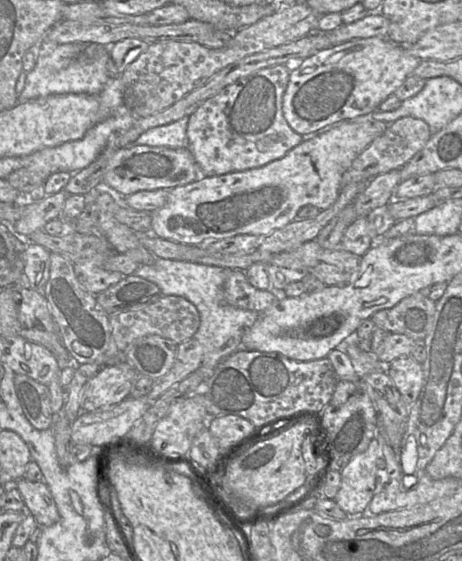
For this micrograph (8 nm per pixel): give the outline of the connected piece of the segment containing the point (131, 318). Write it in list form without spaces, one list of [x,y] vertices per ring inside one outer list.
[[[169,295],[162,296],[145,307],[115,313],[109,316],[109,324],[112,341],[121,355],[131,342],[148,335],[158,335],[170,339],[178,345],[191,339],[200,326],[200,314],[189,300]]]

